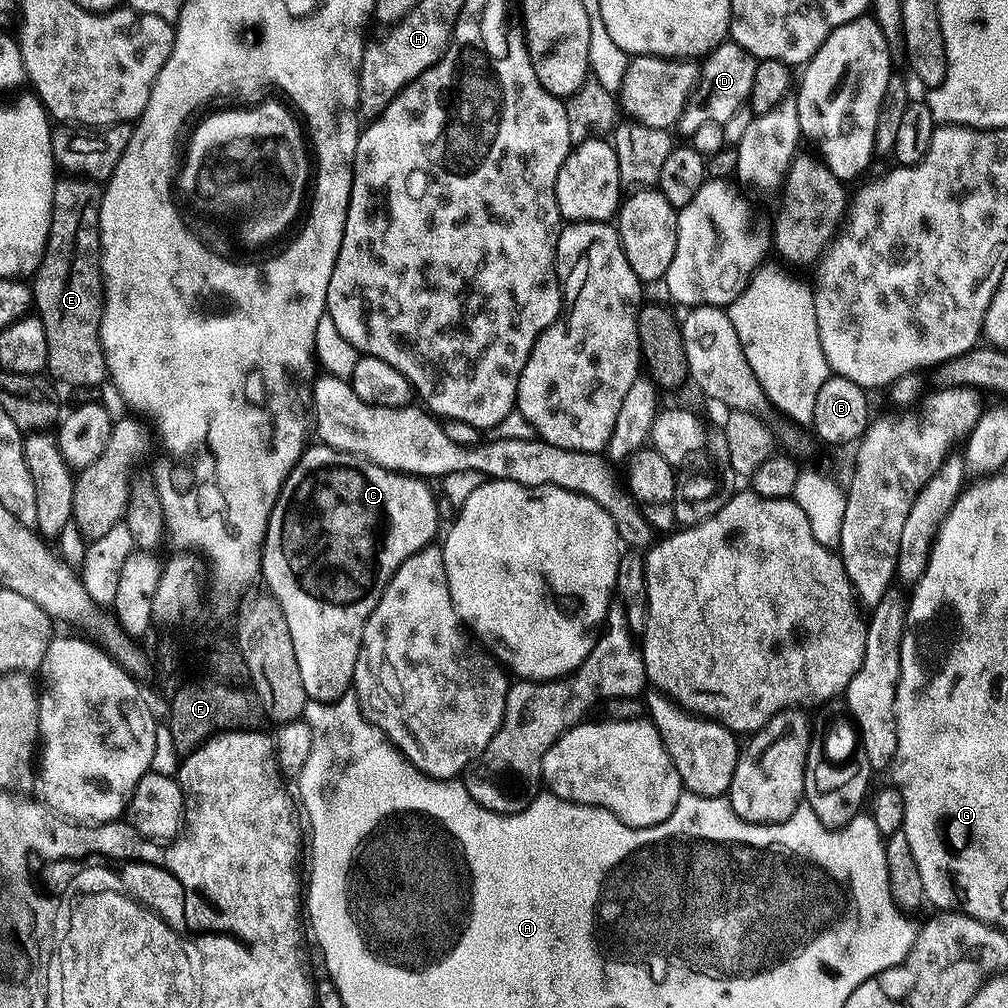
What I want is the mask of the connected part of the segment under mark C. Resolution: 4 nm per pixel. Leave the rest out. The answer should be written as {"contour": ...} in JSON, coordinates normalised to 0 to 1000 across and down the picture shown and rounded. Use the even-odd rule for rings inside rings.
{"contour":[[[314,439],[313,444],[310,443],[303,443],[297,458],[291,462],[290,469],[282,475],[280,486],[272,498],[272,506],[266,515],[258,565],[261,578],[266,578],[265,586],[274,594],[276,601],[280,601],[280,609],[284,609],[284,621],[288,621],[288,633],[292,633],[292,653],[296,653],[296,665],[300,669],[300,681],[304,681],[306,693],[318,694],[319,697],[325,698],[336,690],[342,690],[350,682],[351,661],[355,657],[361,622],[367,609],[375,601],[387,573],[393,568],[395,562],[403,558],[405,552],[430,539],[429,531],[433,528],[433,496],[418,473],[389,468],[386,464],[367,458],[361,452],[352,452],[350,448],[325,444],[322,440]]]}

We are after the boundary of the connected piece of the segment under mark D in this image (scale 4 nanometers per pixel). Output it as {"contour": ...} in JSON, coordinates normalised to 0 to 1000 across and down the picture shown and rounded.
{"contour":[[[725,42],[716,43],[703,52],[693,64],[690,85],[687,88],[675,113],[673,131],[676,131],[679,137],[686,137],[688,129],[692,129],[692,125],[698,124],[699,121],[721,124],[722,118],[733,109],[734,103],[736,107],[741,100],[744,85],[748,85],[748,69],[751,63],[749,56],[736,46]]]}

